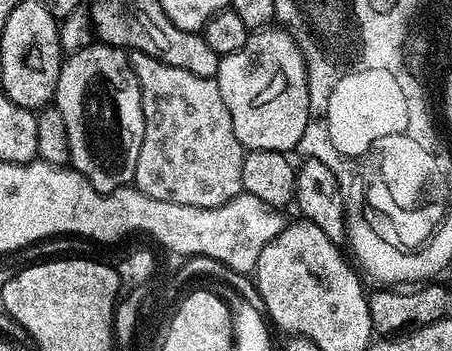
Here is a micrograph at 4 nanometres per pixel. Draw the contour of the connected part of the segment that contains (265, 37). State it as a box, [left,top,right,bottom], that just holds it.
[216,26,310,154]

